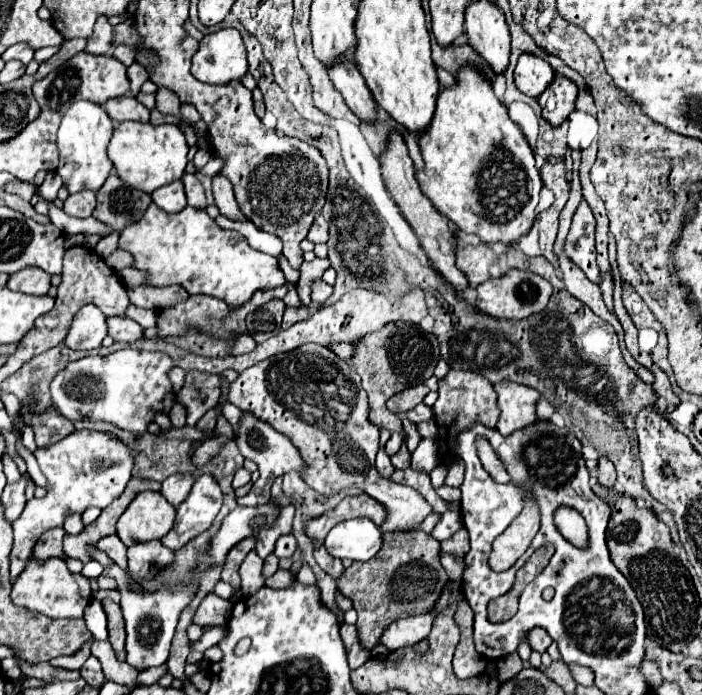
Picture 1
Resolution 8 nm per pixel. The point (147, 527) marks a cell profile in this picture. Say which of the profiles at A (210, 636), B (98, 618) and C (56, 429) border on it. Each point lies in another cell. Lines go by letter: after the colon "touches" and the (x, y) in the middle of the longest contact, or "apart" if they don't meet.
A: apart
B: apart
C: apart

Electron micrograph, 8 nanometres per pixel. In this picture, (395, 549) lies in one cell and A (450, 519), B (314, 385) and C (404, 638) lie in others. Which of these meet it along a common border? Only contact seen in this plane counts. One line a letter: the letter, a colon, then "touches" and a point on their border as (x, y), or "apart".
A: touches (434, 537)
B: touches (399, 530)
C: touches (412, 614)

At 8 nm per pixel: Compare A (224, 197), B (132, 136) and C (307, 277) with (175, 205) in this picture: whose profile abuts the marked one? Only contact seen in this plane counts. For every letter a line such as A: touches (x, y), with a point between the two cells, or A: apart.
A: apart
B: touches (165, 184)
C: apart

